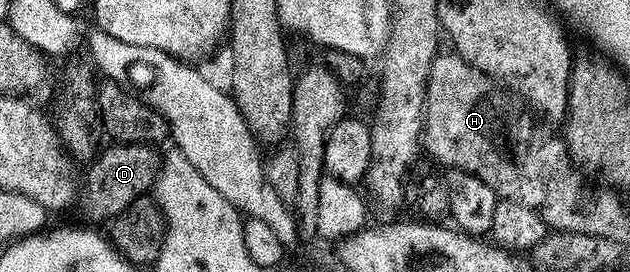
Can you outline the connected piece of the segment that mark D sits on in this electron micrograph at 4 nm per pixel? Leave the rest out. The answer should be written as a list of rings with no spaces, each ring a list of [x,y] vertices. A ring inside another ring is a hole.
[[[109,145],[104,154],[99,154],[100,159],[89,171],[88,187],[82,191],[85,215],[92,221],[105,223],[111,222],[122,211],[126,211],[126,207],[134,203],[134,199],[145,196],[155,186],[162,164],[161,154],[156,154],[157,150],[152,145]]]

